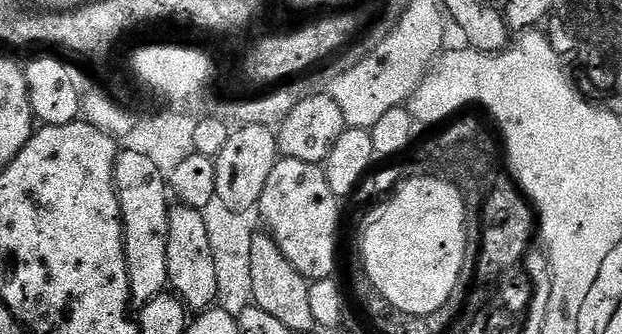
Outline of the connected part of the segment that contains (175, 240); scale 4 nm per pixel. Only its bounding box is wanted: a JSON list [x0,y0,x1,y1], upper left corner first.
[167,203,219,312]

